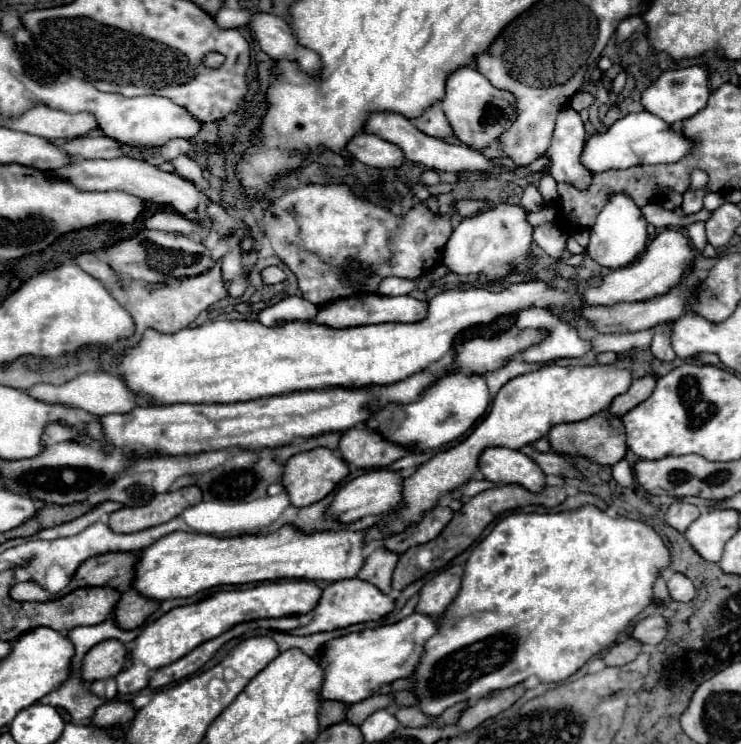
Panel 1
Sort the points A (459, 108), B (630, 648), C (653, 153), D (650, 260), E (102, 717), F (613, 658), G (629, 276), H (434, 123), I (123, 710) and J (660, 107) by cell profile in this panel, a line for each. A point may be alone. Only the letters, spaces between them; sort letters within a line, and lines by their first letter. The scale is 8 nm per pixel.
A
B F
C
D G
E I
H
J

